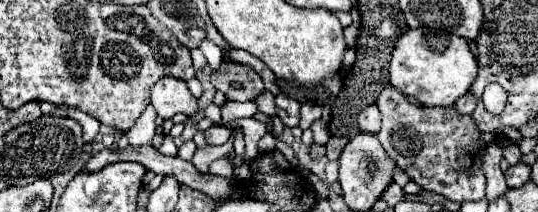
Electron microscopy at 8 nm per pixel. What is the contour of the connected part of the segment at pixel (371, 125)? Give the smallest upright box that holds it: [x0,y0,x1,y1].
[358,105,380,133]

